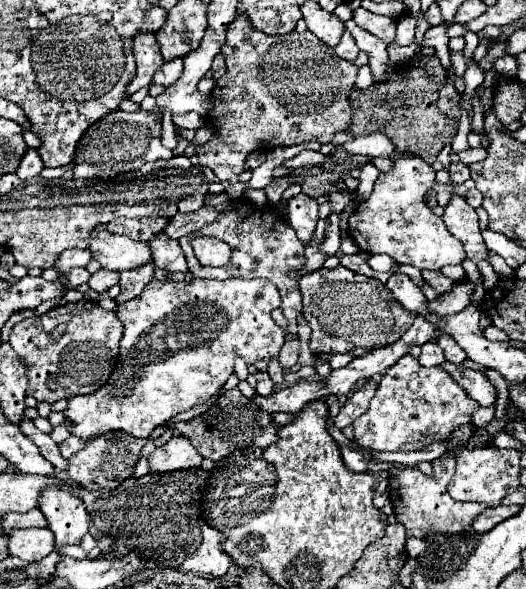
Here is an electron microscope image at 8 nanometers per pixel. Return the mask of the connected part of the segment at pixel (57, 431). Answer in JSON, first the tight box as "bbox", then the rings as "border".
{"bbox":[51,421,71,443],"border":[[[65,421],[65,423],[57,425],[57,427],[51,431],[51,439],[53,439],[55,443],[61,443],[61,441],[65,441],[65,439],[71,435],[69,427],[71,427],[71,423],[69,423],[69,421]]]}

